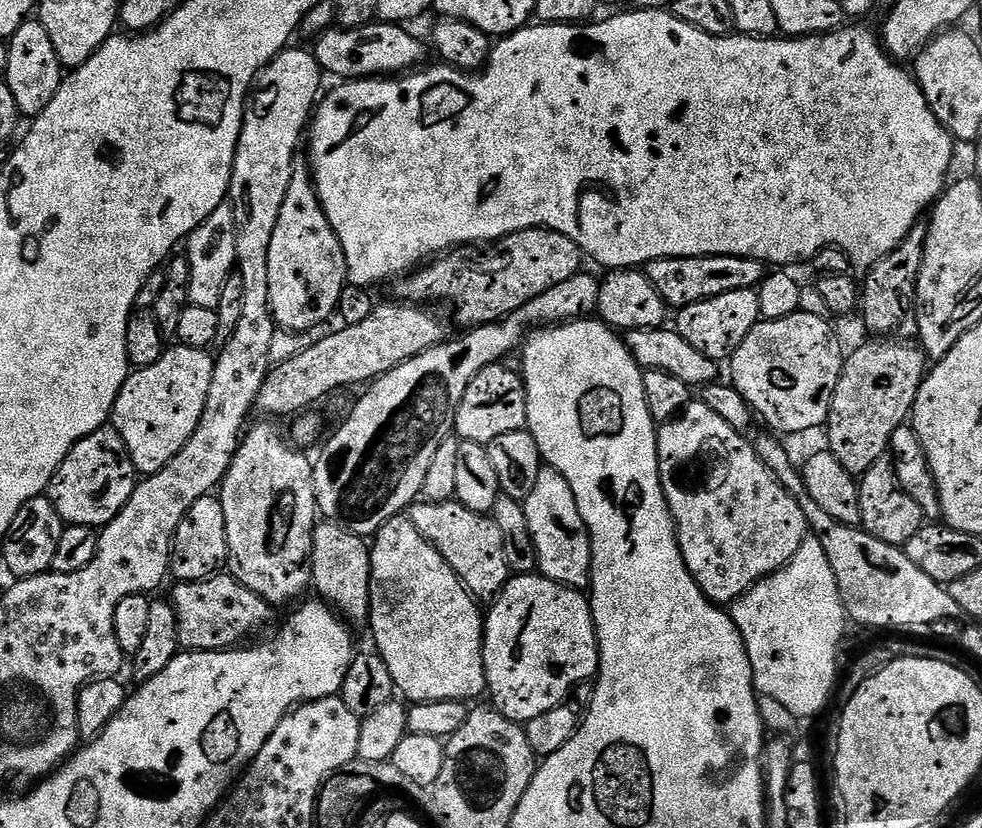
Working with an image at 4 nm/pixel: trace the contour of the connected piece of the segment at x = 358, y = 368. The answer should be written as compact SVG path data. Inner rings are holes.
M411 302L395 303L381 303L370 318L357 324L344 324L337 332L316 338L308 350L275 365L266 382L262 382L255 411L261 412L264 418L295 417L309 411L339 388L348 388L351 384L367 385L402 362L444 343L444 324L434 313L427 312L427 307Z

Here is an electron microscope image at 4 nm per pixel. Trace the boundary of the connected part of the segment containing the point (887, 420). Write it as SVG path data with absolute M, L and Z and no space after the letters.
M880 338L872 343L876 344L864 344L847 353L838 386L834 386L834 398L830 402L826 425L827 451L832 452L834 458L838 458L838 462L842 462L842 466L846 466L846 470L850 470L850 474L857 478L863 476L870 466L874 466L874 462L878 462L878 458L891 449L892 435L905 427L911 417L916 395L926 375L926 357L915 343L897 342L892 338Z

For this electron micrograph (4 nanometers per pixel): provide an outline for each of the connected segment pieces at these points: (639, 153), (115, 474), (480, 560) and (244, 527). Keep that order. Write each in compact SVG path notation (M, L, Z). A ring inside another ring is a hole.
M646 8L631 11L621 11L619 14L609 15L612 17L602 21L601 24L588 22L581 26L579 23L545 24L536 22L531 26L522 27L517 32L510 32L507 36L495 41L490 58L482 70L449 68L447 64L440 62L437 63L437 68L424 66L419 70L397 75L395 78L365 78L337 83L335 85L337 88L328 97L325 95L315 109L310 121L310 131L306 136L306 148L308 144L308 156L312 159L310 171L314 177L316 193L322 202L322 210L346 254L349 281L357 284L360 288L371 289L372 284L380 284L383 280L395 281L413 271L417 266L423 265L451 249L461 246L484 246L489 242L500 240L503 236L513 236L516 232L531 228L549 228L552 232L566 234L580 247L581 253L587 259L589 256L590 259L597 260L604 270L647 266L651 260L678 258L679 256L749 256L768 266L792 266L788 264L796 264L799 260L811 261L812 257L820 253L823 248L840 248L848 255L849 261L855 267L857 264L861 270L867 270L882 258L886 258L886 254L890 254L896 249L904 241L906 234L910 234L910 230L916 224L921 223L923 216L920 215L924 211L925 215L935 205L941 192L949 183L948 167L952 164L952 147L954 147L952 135L944 129L942 122L938 122L934 110L930 110L930 102L926 102L926 94L922 94L920 84L915 80L913 73L909 69L907 72L904 69L907 67L901 66L884 51L881 37L877 33L875 36L870 29L845 26L821 36L797 36L795 38L761 38L743 34L711 36L682 22L668 10Z
M105 426L82 438L70 454L66 454L62 466L58 466L48 484L46 495L65 525L77 524L99 530L130 502L130 494L134 494L137 483L138 473L126 450L126 442L122 442L122 434L114 427Z
M421 499L407 509L406 515L414 522L418 534L422 534L422 538L446 558L471 596L480 602L491 602L500 595L510 579L510 569L502 546L502 530L498 530L498 522L491 515L470 510L457 499L446 502Z
M253 423L241 439L240 449L234 454L218 495L222 502L222 514L226 518L227 571L242 582L242 586L254 590L254 594L269 604L279 606L291 600L299 601L305 595L303 592L309 591L312 582L312 539L318 523L318 509L312 477L313 461L296 452L300 450L291 439L286 438L285 429L283 432L276 425L279 423L260 423L264 424Z

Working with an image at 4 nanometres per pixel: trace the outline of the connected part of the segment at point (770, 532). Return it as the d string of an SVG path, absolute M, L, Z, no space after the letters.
M703 402L690 403L676 419L659 425L656 433L656 449L660 463L662 490L668 499L668 509L672 511L672 521L676 523L676 535L680 538L682 558L686 562L694 582L698 582L702 594L706 594L706 598L713 604L731 606L738 597L746 594L746 590L750 590L762 578L766 578L772 572L777 572L782 566L786 566L786 562L790 562L790 558L794 558L794 554L798 554L798 546L802 546L804 539L810 535L806 514L802 514L802 506L798 506L798 502L784 489L782 482L778 482L778 478L764 465L762 458L758 458L758 454L752 449L751 439L747 435L736 432L734 426L730 426L725 420L718 418L718 414L714 414L714 410L710 410L710 406L706 406Z

